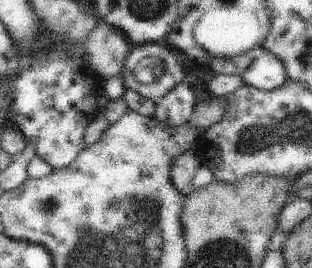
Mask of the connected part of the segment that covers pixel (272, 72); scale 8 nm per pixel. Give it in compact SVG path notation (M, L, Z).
M262 52L241 77L246 85L261 91L271 91L284 84L287 74L281 60L271 52Z

